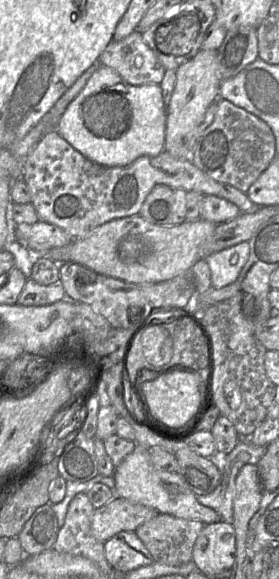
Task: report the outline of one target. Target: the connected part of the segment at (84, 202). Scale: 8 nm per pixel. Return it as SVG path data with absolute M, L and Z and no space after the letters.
M56 129L47 132L23 159L23 175L38 221L63 229L73 238L84 238L102 224L138 215L154 186L166 185L186 192L213 195L235 204L242 213L261 208L234 186L221 183L197 168L190 159L178 159L163 150L158 156L141 156L123 167L106 167L87 159Z

